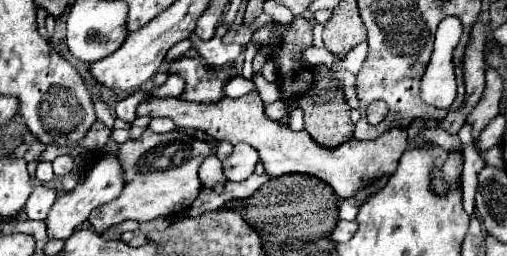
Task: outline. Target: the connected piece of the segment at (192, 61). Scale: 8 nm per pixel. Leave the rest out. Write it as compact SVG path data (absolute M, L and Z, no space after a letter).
M182 56L170 62L168 74L178 74L180 78L184 78L186 88L180 94L182 100L212 104L224 98L224 86L238 74L238 70L234 66L224 70L210 70L200 58Z

